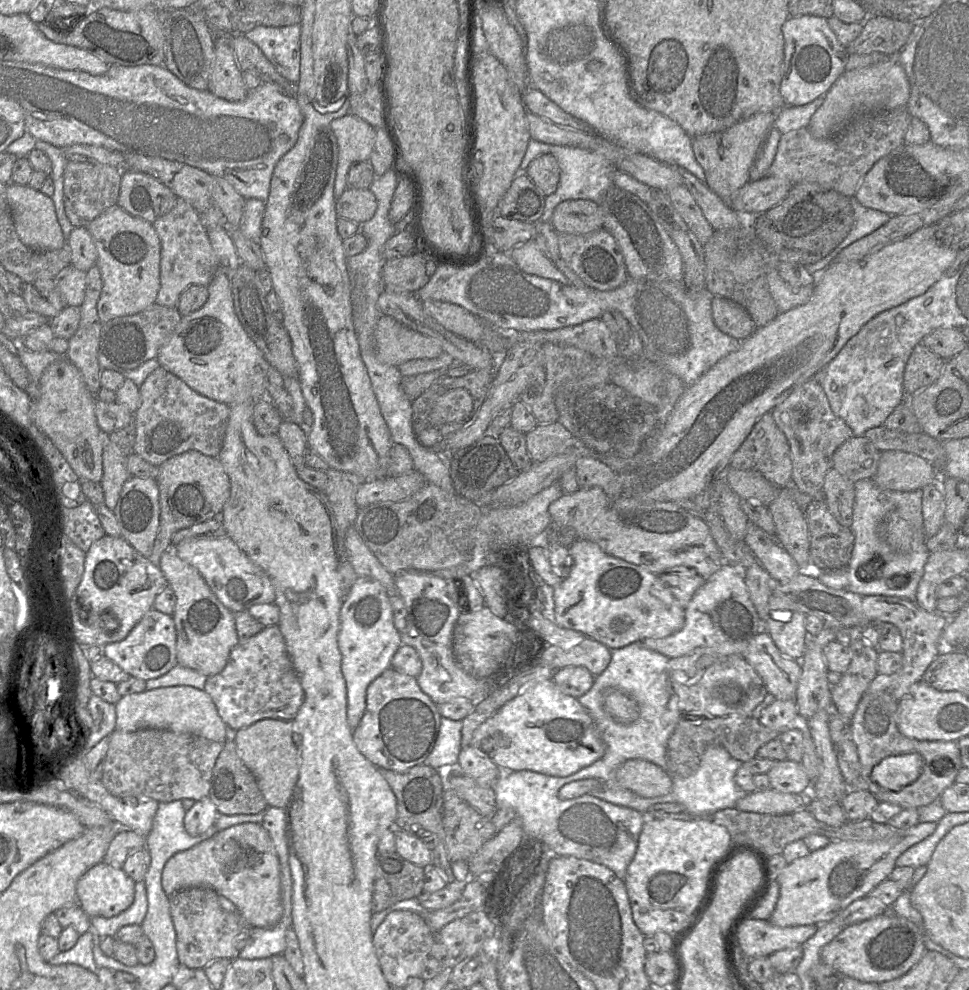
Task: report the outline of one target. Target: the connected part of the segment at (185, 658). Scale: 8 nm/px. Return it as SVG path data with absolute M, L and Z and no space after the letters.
M173 548L161 555L158 566L176 596L172 618L177 634L178 664L207 677L222 672L227 665L230 652L240 642L234 613L219 601L199 571L179 558Z

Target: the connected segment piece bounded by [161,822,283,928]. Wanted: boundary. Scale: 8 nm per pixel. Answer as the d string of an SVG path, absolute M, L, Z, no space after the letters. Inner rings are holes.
M242 823L217 832L192 848L174 854L162 872L162 887L168 896L188 887L204 886L232 901L251 927L270 928L283 916L280 887L280 863L269 833L258 823Z

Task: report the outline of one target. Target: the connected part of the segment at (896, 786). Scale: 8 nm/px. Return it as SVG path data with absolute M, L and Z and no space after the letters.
M918 753L893 755L882 759L872 770L872 779L882 788L899 791L915 781L922 771L923 759Z

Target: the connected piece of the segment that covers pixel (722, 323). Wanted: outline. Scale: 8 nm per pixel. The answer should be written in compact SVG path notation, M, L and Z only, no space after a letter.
M714 297L711 301L711 312L717 329L736 340L747 339L756 329L748 312L727 299Z

